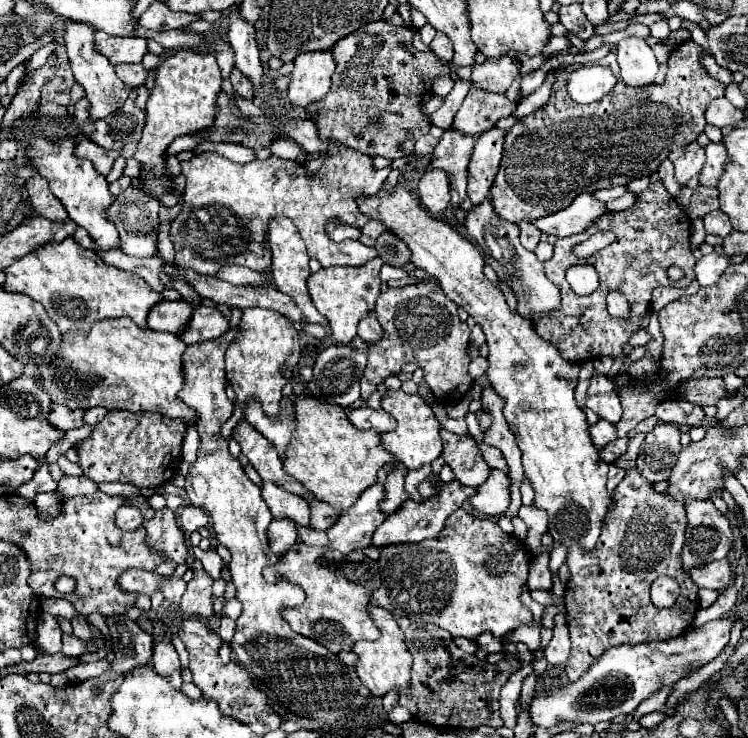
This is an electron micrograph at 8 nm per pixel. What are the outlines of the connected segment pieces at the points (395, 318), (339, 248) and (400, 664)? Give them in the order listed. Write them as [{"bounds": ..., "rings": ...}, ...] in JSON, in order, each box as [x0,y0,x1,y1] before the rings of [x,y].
[{"bounds":[360,279,470,403],"rings":[[[426,279],[402,289],[388,289],[382,293],[382,303],[376,303],[374,311],[384,329],[384,335],[380,343],[368,345],[368,365],[364,369],[364,377],[360,379],[362,399],[370,397],[388,375],[400,373],[404,363],[414,361],[420,363],[426,383],[430,385],[434,397],[442,403],[456,401],[468,393],[470,329],[458,319],[456,303],[446,299],[442,289],[434,281]]]},{"bounds":[170,143,390,277],"rings":[[[342,143],[332,147],[332,155],[324,159],[324,165],[312,177],[308,177],[306,167],[298,161],[286,161],[272,155],[266,161],[240,165],[212,151],[182,161],[182,173],[186,177],[184,207],[172,221],[170,233],[176,249],[176,265],[182,269],[194,269],[200,275],[210,277],[216,277],[218,269],[224,265],[244,265],[254,271],[268,271],[270,251],[266,229],[274,215],[292,219],[306,243],[308,255],[318,259],[322,267],[358,267],[376,257],[376,249],[370,249],[360,241],[334,243],[326,233],[326,223],[330,219],[362,227],[368,217],[358,211],[354,197],[360,193],[374,195],[390,175],[390,167],[374,169],[368,155],[348,149]]]},{"bounds":[352,605,412,697],"rings":[[[368,605],[368,613],[372,615],[372,619],[374,619],[376,627],[380,629],[382,637],[376,639],[376,641],[360,641],[360,643],[354,643],[352,653],[358,655],[356,673],[358,673],[360,681],[370,689],[372,695],[382,697],[382,695],[386,695],[388,691],[406,689],[406,687],[408,687],[408,683],[410,683],[412,655],[410,655],[408,649],[406,649],[402,629],[398,627],[398,623],[394,621],[394,617],[392,617],[388,611],[384,611],[382,607],[376,607],[376,605]]]}]

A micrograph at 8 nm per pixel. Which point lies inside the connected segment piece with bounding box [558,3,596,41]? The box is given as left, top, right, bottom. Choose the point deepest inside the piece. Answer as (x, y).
(571, 16)

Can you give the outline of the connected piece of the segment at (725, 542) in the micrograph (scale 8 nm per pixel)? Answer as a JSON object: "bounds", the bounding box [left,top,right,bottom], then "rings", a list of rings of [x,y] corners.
{"bounds":[682,499,732,571],"rings":[[[688,499],[688,527],[682,549],[684,571],[714,559],[724,559],[730,551],[732,531],[728,519],[708,499]]]}

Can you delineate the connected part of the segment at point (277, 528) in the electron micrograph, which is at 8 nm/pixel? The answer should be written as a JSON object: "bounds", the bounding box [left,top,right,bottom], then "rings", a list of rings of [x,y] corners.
{"bounds":[268,519,298,555],"rings":[[[272,519],[268,527],[268,543],[276,555],[284,555],[284,551],[288,551],[288,547],[298,541],[296,525],[290,519]]]}

